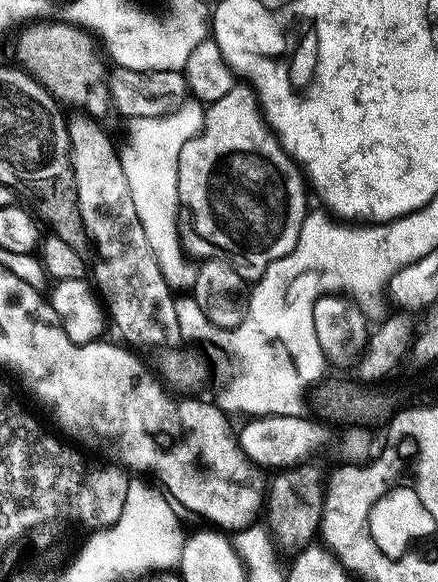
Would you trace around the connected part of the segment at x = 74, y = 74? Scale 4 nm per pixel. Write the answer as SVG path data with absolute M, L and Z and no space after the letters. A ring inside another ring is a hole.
M44 22L29 23L16 44L16 54L25 73L35 78L61 105L85 104L88 110L95 104L107 105L109 69L104 68L106 60L94 36L71 22L40 23Z

